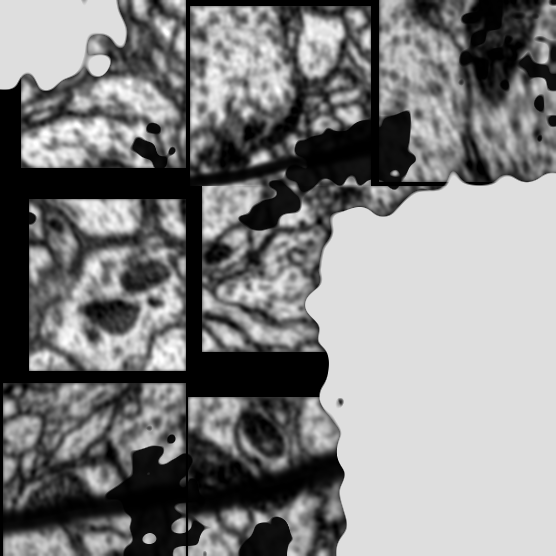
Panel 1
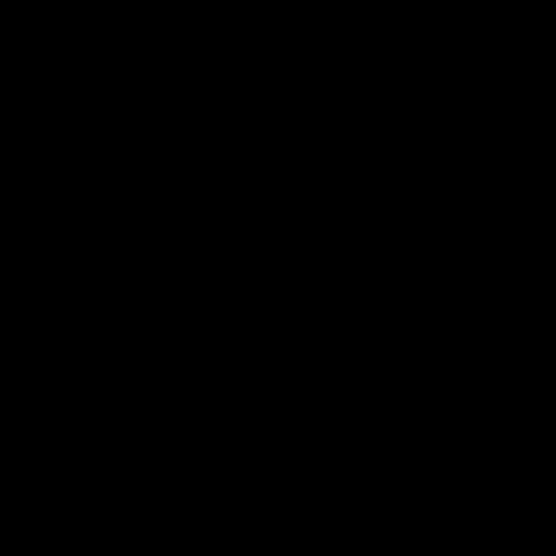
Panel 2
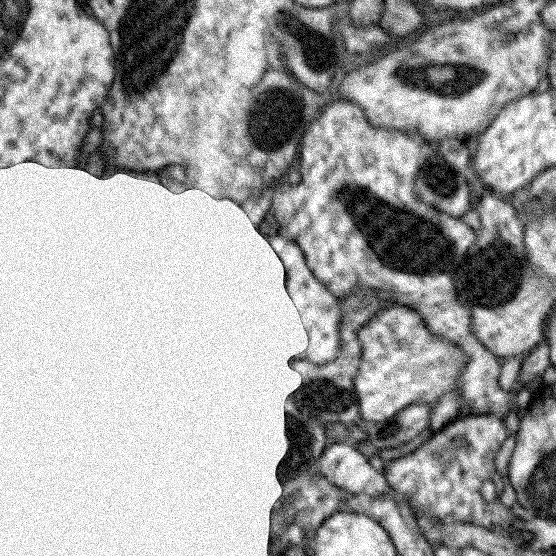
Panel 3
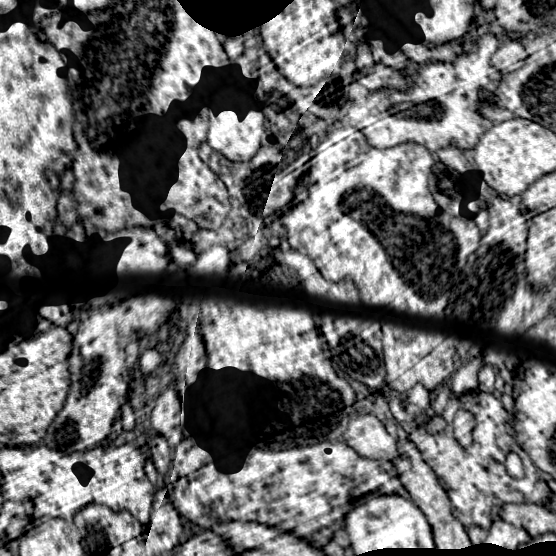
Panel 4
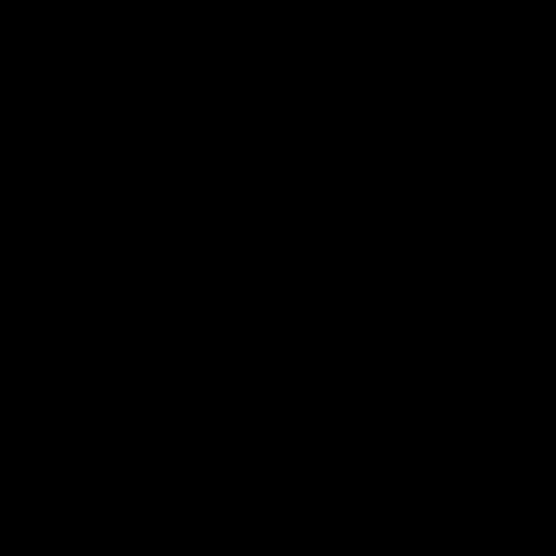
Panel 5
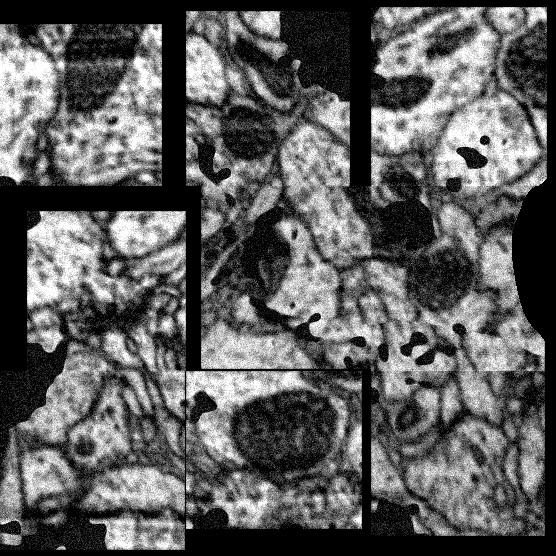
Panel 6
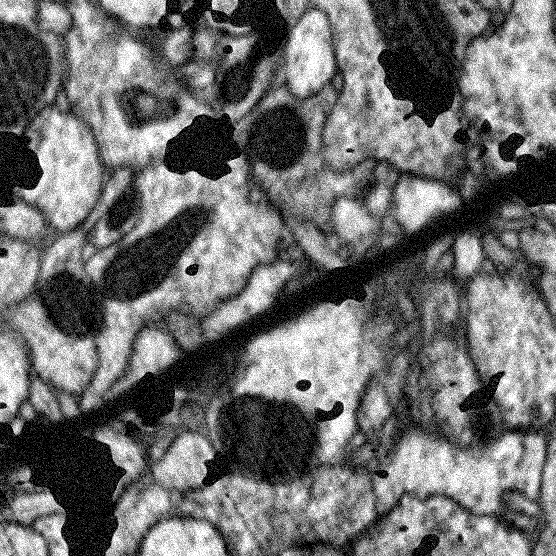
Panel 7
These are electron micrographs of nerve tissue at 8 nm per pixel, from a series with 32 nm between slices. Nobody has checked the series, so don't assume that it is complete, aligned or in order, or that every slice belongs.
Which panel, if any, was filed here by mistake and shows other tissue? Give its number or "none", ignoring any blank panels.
none

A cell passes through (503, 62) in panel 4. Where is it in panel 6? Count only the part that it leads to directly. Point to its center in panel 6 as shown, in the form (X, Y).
(507, 15)

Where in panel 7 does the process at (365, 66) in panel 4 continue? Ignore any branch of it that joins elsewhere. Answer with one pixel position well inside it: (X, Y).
(202, 47)

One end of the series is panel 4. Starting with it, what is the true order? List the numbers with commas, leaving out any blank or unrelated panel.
4, 7, 3, 6, 1

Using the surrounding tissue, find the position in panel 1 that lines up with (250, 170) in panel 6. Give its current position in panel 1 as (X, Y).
(104, 396)

